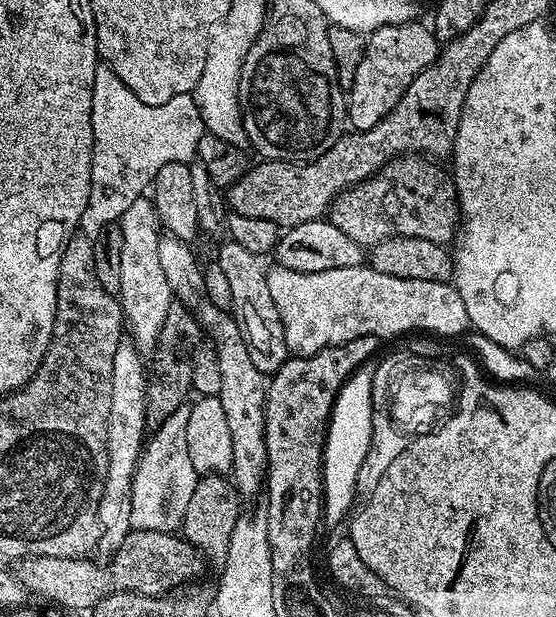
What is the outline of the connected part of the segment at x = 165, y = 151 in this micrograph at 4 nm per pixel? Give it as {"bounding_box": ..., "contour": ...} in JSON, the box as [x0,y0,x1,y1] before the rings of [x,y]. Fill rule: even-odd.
{"bounding_box":[80,63,207,237],"contour":[[[99,63],[96,78],[92,82],[92,178],[86,208],[82,211],[80,232],[83,236],[95,237],[101,234],[109,224],[116,224],[122,219],[124,210],[136,202],[151,187],[156,174],[169,163],[193,161],[198,153],[200,138],[207,135],[206,124],[202,121],[200,110],[193,95],[179,96],[176,106],[162,107],[157,104],[145,104],[116,78],[109,66]]]}

